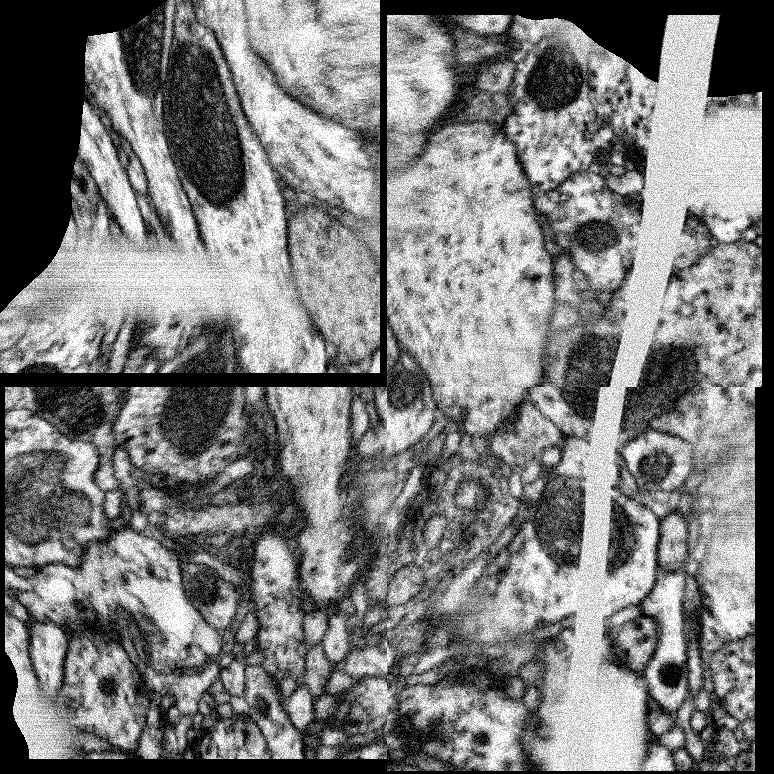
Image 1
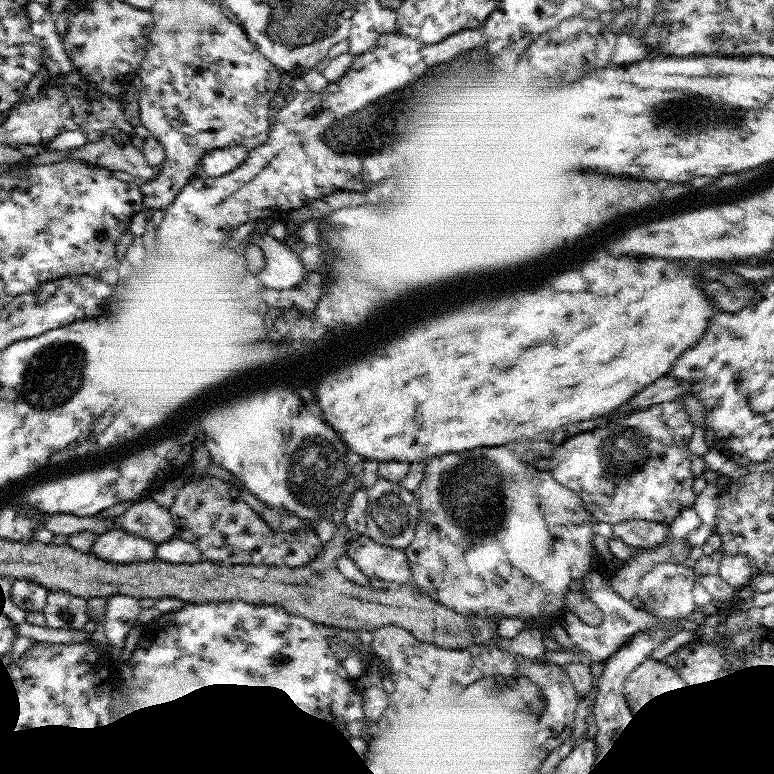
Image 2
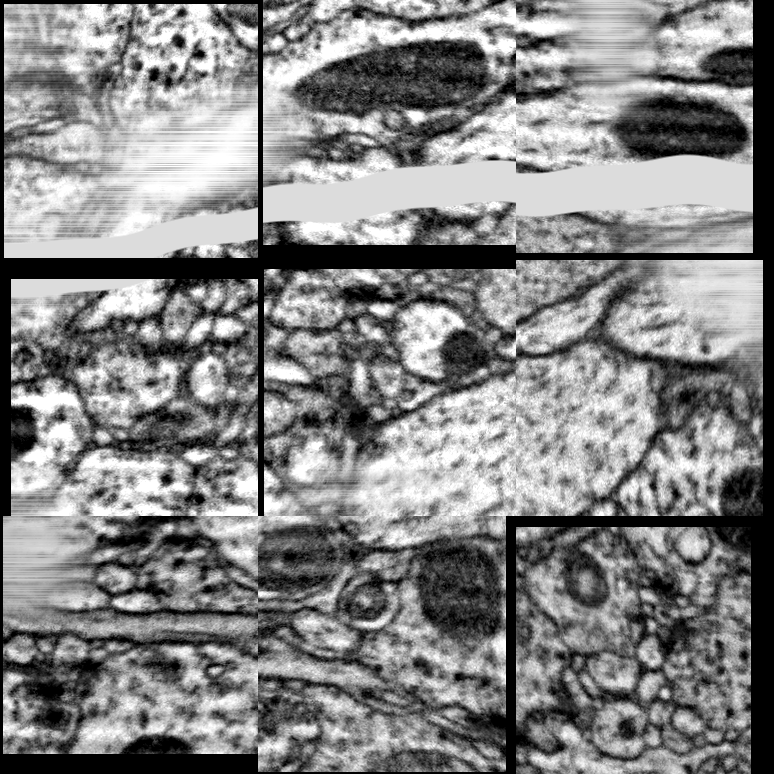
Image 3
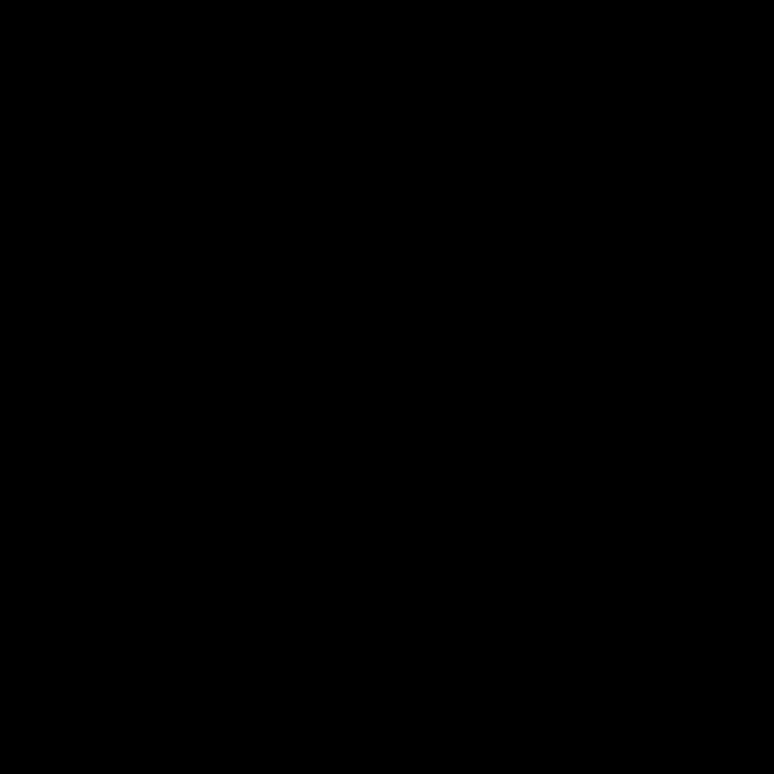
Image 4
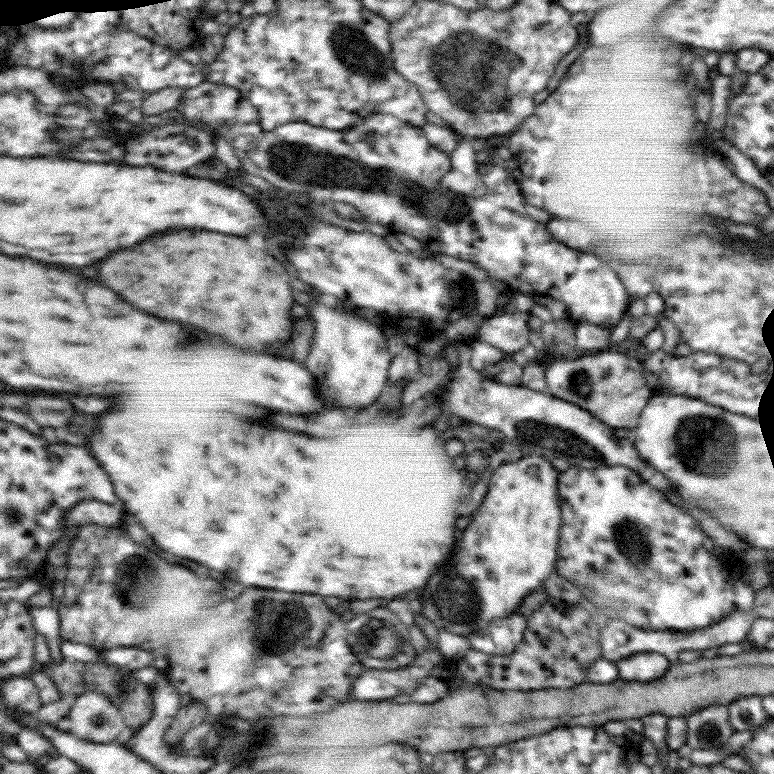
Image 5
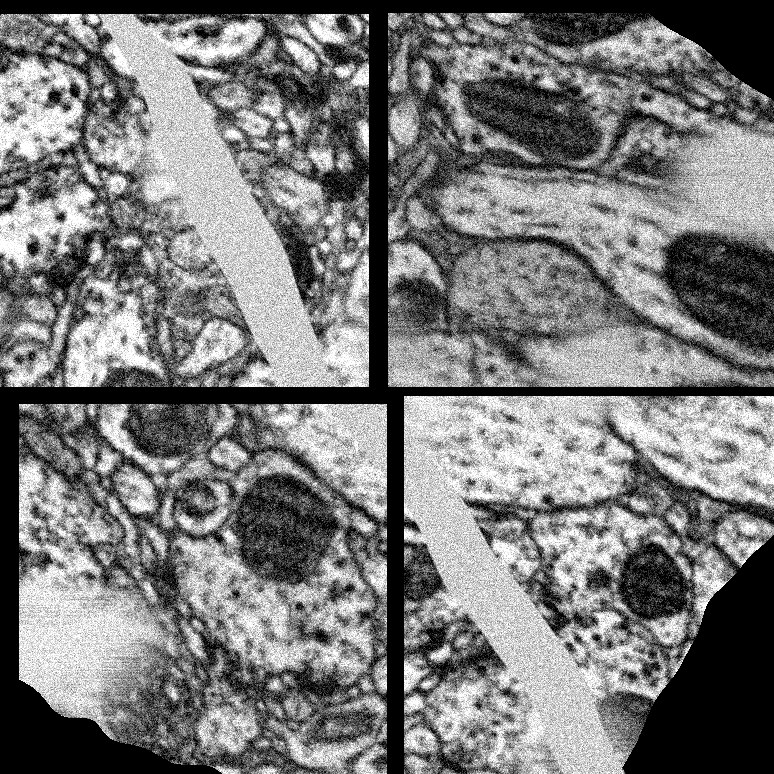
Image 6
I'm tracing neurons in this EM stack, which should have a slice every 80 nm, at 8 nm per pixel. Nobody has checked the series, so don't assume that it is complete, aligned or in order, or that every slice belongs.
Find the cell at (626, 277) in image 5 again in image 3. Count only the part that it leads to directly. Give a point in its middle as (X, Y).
(180, 64)

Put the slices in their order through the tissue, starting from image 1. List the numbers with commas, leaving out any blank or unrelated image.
1, 6, 3, 2, 5

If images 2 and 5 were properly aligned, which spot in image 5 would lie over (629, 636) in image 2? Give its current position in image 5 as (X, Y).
(140, 758)

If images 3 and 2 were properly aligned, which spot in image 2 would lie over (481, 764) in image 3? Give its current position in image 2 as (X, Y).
(534, 674)

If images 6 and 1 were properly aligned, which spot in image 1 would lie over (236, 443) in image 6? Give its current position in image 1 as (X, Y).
(564, 449)

